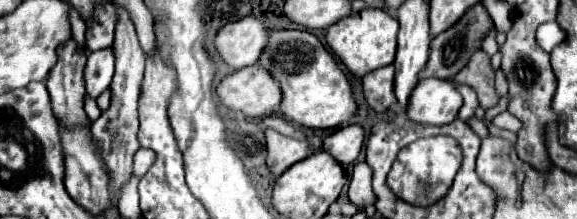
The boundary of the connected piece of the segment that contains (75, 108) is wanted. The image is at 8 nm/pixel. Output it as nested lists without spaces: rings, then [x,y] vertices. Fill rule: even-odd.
[[[67,40],[59,48],[59,60],[51,68],[45,82],[51,94],[53,114],[67,126],[89,122],[83,110],[85,60],[87,54],[79,50],[79,46],[73,40]]]

